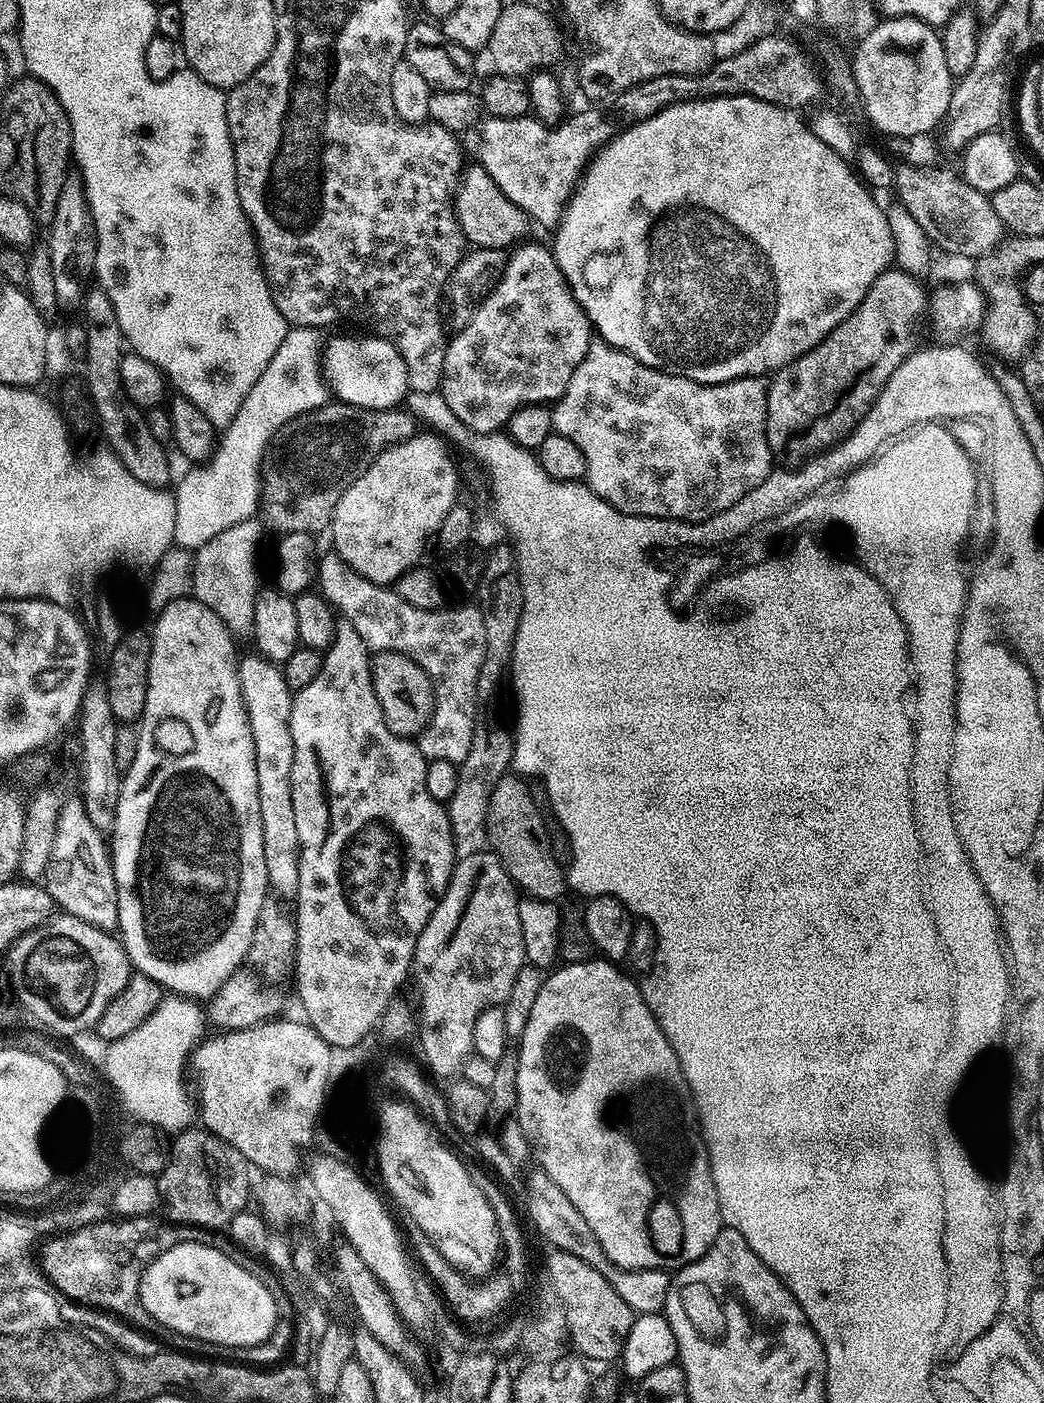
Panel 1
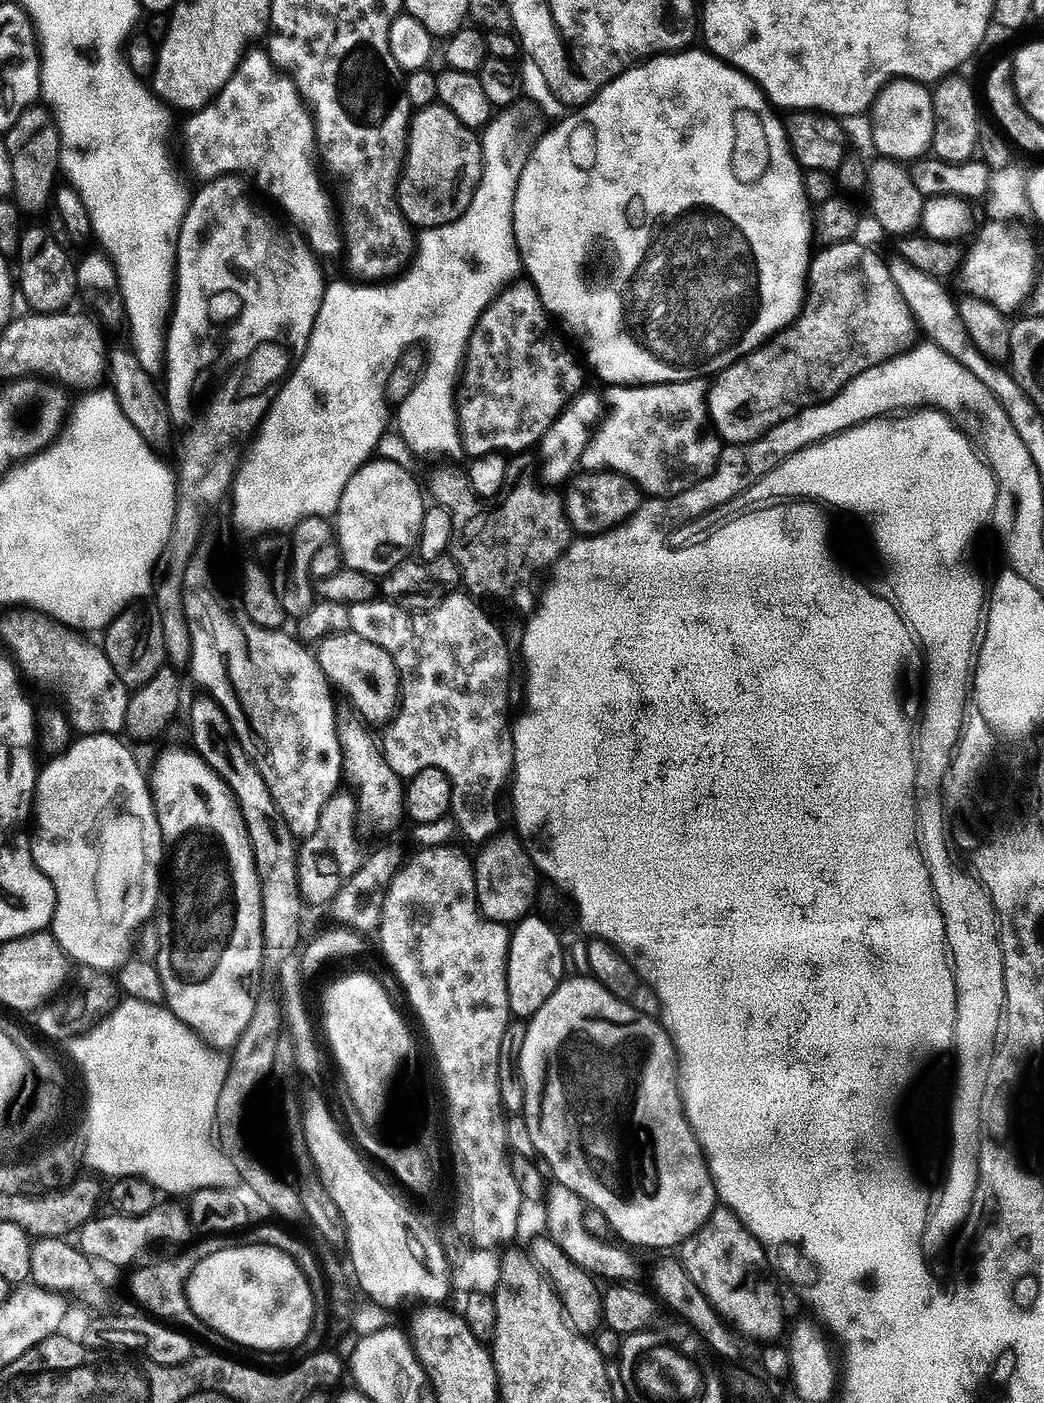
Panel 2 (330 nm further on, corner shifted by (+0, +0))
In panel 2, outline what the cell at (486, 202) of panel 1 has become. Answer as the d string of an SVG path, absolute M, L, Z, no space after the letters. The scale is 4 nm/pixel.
M439 102L413 111L408 151L404 153L400 183L396 185L396 201L413 229L441 227L459 219L474 198L482 172L480 136L473 129L458 122Z

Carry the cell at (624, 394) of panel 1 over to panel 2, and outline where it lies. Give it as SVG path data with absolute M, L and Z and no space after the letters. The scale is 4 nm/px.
M703 379L687 380L685 384L641 384L639 386L608 386L603 389L602 400L606 405L606 411L603 413L602 419L596 425L594 431L588 437L588 445L586 450L582 450L582 458L579 462L581 469L590 472L617 472L626 478L630 478L638 485L641 493L652 496L661 496L667 498L669 496L677 496L680 492L686 491L698 483L705 480L716 469L716 465L720 463L720 454L722 451L722 441L716 435L708 413L708 389L709 385Z

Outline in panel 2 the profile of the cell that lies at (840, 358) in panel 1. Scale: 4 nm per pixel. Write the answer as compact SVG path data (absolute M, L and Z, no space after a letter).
M841 240L819 249L808 270L808 300L816 304L812 312L805 311L779 338L748 353L711 381L708 413L721 441L748 444L757 440L783 420L838 395L856 376L903 355L917 343L916 319L885 266L885 257L858 241Z

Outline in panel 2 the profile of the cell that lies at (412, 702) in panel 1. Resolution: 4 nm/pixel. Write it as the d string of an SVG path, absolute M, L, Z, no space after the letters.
M349 630L328 636L315 647L314 655L329 684L348 695L348 702L365 724L384 726L396 715L400 707L400 672L382 646L374 646L374 642L366 642L366 638Z

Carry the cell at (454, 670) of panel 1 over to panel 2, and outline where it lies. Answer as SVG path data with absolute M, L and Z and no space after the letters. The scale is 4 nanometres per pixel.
M453 590L437 608L429 612L410 613L405 608L400 607L399 603L392 601L391 604L390 601L383 600L383 598L348 605L349 629L354 634L366 638L366 642L374 642L374 646L382 646L382 650L386 650L394 658L396 668L400 672L400 707L387 727L383 729L383 732L385 732L384 736L382 735L384 757L390 766L390 770L394 770L394 774L398 774L401 778L410 778L414 774L418 774L418 770L426 770L427 768L437 768L448 775L448 780L452 783L451 815L454 817L457 829L462 833L462 836L464 832L466 839L476 840L475 842L487 840L501 827L500 820L496 817L496 799L499 798L500 791L503 788L505 791L506 785L514 772L510 716L508 720L508 683L512 680L512 656L508 653L508 644L504 641L499 626L480 609L480 604L481 601L473 598L467 591Z

